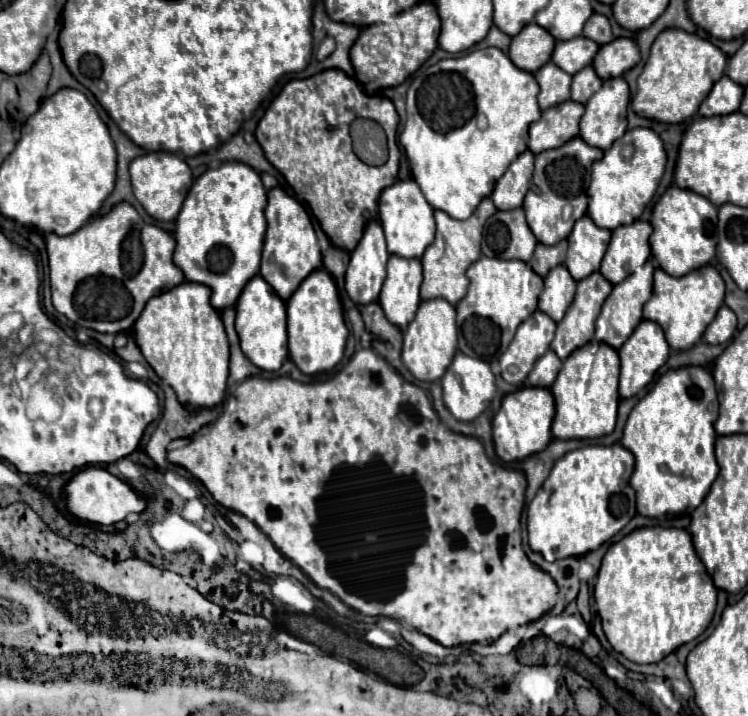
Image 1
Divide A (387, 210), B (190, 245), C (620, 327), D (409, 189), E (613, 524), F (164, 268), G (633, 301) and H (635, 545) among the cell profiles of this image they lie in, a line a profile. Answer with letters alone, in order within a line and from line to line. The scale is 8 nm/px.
A D
B
C G
E
F
H

